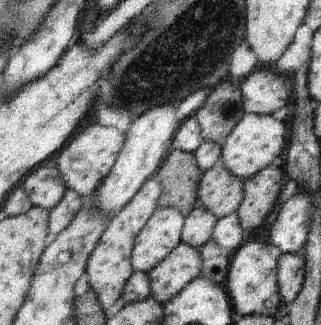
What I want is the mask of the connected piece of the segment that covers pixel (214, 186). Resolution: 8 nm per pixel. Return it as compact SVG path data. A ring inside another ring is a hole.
M222 159L203 173L199 204L208 208L216 219L238 213L244 198L243 180L228 171Z

